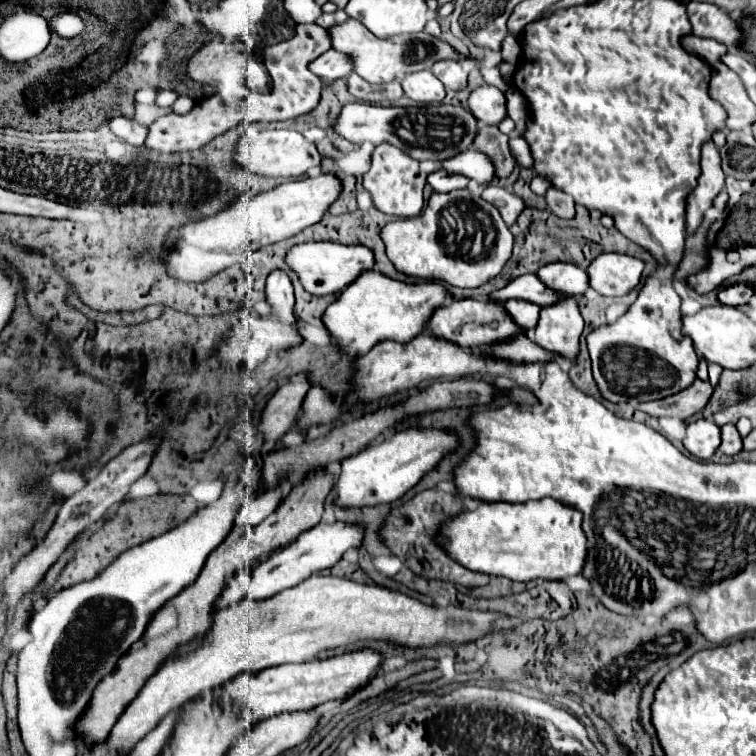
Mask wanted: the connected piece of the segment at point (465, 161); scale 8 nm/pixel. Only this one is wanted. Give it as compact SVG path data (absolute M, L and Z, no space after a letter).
M468 149L466 153L448 159L444 167L450 173L460 173L468 179L474 179L480 185L488 185L492 179L496 179L494 163L490 157L486 157L486 153L478 153L478 149Z

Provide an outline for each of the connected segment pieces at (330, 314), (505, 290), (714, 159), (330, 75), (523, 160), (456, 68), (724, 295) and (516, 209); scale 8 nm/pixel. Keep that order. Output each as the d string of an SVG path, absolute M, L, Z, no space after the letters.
M364 271L332 305L326 307L322 323L338 353L356 359L368 353L378 341L410 341L410 337L424 331L426 319L436 307L452 301L452 293L440 283L404 283L386 275L382 277L378 271Z
M526 275L526 277L516 277L514 281L510 281L510 285L494 291L488 299L490 301L498 301L498 305L502 305L504 301L508 301L510 297L520 297L526 301L534 301L536 305L544 307L544 305L552 305L560 299L564 299L562 295L550 291L544 287L544 283L536 277L536 275Z
M706 141L706 145L702 145L700 167L702 173L698 177L698 185L690 191L690 197L686 197L686 227L690 233L700 225L704 211L724 187L724 173L720 169L720 155L714 141Z
M328 49L316 61L310 63L310 71L314 71L324 83L332 83L336 79L348 77L352 71L350 57L342 57L336 49Z
M512 135L510 147L512 147L512 153L520 167L534 167L534 157L532 157L532 151L530 151L530 145L526 143L526 139Z
M438 61L436 65L432 65L430 71L444 83L446 89L460 91L466 87L468 73L462 69L462 65L458 61Z
M738 283L738 285L730 285L718 291L718 301L722 305L732 305L732 307L740 307L746 305L752 297L752 287L748 283Z
M488 185L482 191L482 197L486 201L490 201L500 211L502 219L506 221L506 225L512 225L516 221L518 213L522 213L522 209L526 207L526 203L516 193L510 193L508 189L498 187L498 185Z

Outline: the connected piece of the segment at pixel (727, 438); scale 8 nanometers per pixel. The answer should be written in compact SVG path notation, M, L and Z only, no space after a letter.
M724 425L722 427L722 445L720 445L724 455L736 455L742 451L742 437L736 429L736 425Z

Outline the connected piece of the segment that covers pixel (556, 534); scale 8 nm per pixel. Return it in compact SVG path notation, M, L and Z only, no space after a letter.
M554 499L528 503L484 503L474 511L452 517L440 535L442 547L460 565L488 575L504 575L512 581L550 579L560 581L582 573L588 545L582 529L582 513Z

